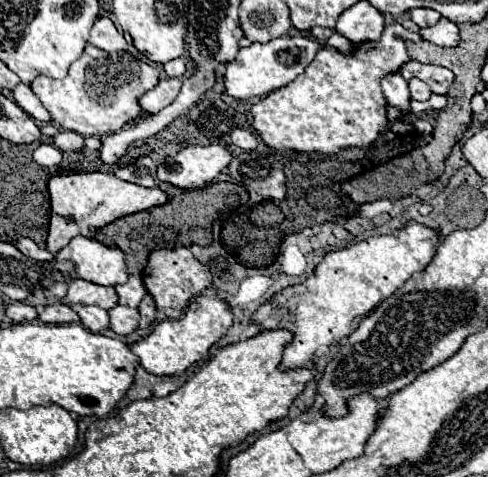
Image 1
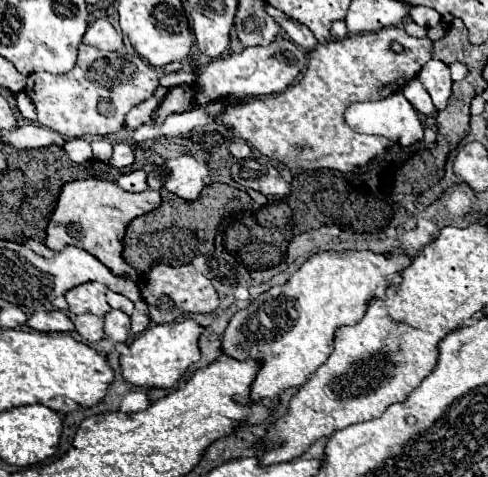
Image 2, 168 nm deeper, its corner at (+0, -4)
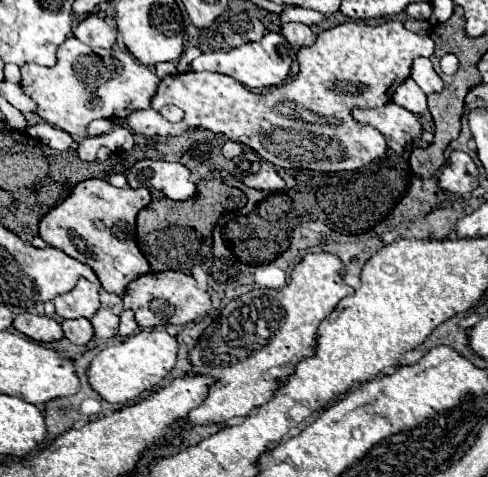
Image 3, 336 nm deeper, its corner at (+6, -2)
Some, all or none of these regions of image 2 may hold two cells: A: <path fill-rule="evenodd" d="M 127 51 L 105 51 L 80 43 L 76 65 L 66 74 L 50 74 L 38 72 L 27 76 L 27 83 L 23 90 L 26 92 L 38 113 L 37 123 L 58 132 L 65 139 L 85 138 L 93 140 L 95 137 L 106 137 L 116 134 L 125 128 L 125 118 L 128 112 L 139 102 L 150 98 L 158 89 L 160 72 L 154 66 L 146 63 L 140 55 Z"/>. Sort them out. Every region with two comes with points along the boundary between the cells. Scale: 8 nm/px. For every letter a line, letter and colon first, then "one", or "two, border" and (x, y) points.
A: one

